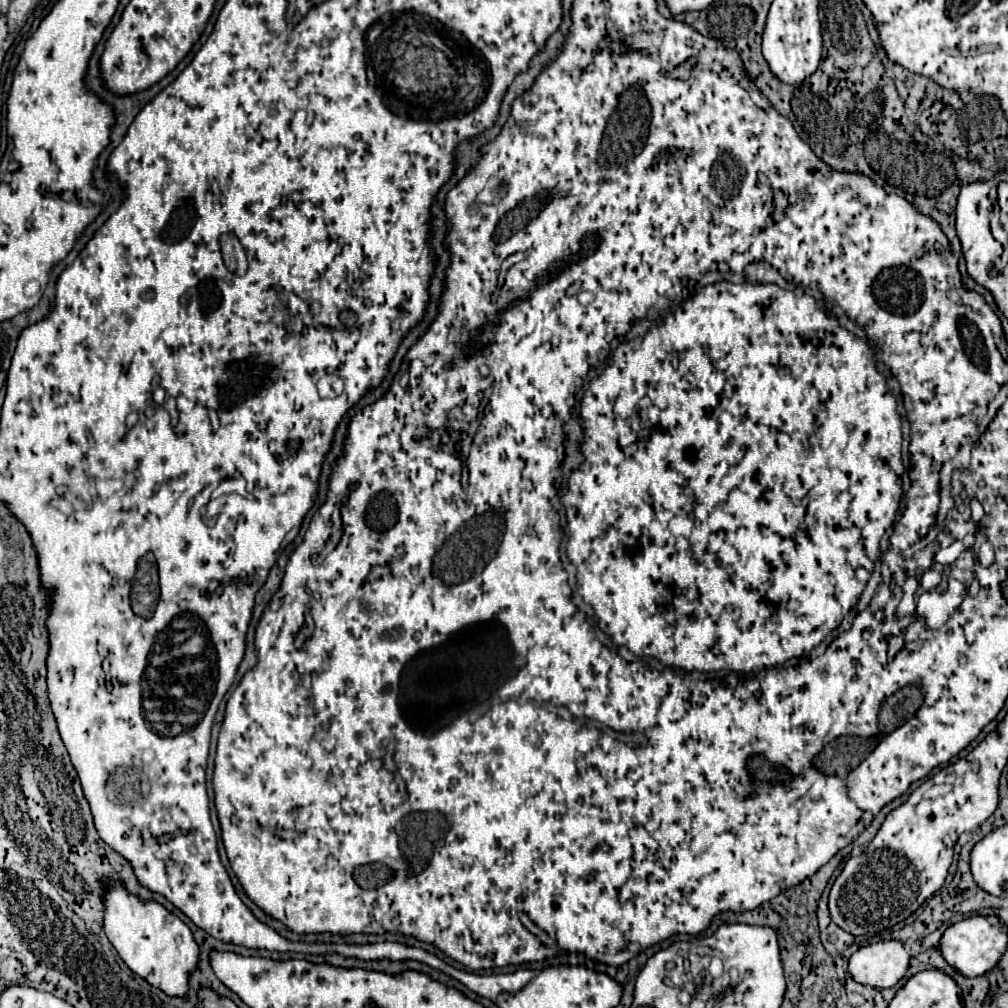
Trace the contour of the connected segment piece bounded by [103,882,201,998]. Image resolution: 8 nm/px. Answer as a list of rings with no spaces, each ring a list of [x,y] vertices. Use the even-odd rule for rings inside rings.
[[[107,882],[109,892],[105,894],[105,934],[121,960],[137,976],[147,980],[151,986],[163,990],[173,998],[187,998],[189,994],[189,976],[199,968],[201,952],[191,934],[191,930],[169,910],[157,902],[141,902],[135,896],[129,896],[123,886]]]

